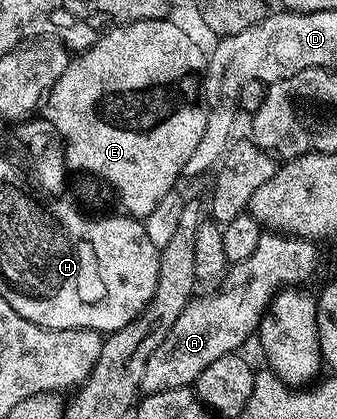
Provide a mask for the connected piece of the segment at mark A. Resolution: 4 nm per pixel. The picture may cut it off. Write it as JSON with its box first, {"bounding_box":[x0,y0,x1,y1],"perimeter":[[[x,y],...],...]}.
{"bounding_box":[141,231,317,394],"perimeter":[[[266,231],[255,254],[251,254],[251,258],[243,258],[243,262],[232,265],[224,273],[225,285],[218,292],[210,296],[198,295],[189,301],[183,314],[175,318],[171,334],[167,334],[167,338],[159,342],[159,350],[147,358],[141,392],[148,394],[196,385],[199,374],[203,374],[203,370],[207,370],[215,358],[237,352],[240,344],[247,343],[249,336],[251,340],[256,333],[263,314],[280,289],[304,285],[304,280],[312,278],[317,268],[317,247],[314,241],[301,236]]]}

